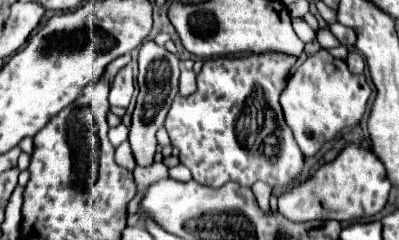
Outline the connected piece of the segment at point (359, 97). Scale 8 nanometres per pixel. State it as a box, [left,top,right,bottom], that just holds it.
[280,50,372,156]

